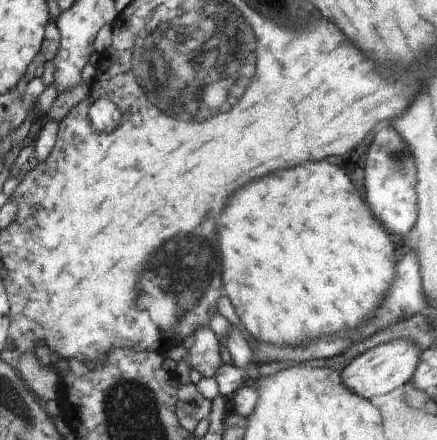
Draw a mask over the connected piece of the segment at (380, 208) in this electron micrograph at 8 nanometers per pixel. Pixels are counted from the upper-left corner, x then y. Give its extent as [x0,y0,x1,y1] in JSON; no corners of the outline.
[360,126,418,235]

